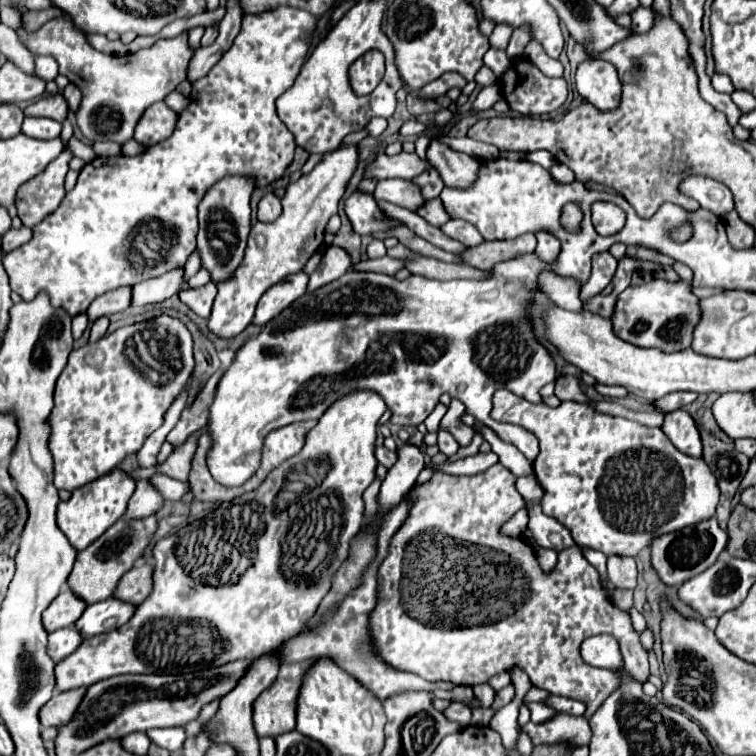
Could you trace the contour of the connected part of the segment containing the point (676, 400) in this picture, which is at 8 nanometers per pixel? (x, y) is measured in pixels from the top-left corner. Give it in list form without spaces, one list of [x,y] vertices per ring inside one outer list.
[[[671,393],[671,395],[665,395],[663,399],[659,399],[659,401],[657,401],[657,407],[659,407],[661,411],[669,413],[669,411],[677,411],[677,409],[693,403],[695,399],[697,399],[695,393]]]

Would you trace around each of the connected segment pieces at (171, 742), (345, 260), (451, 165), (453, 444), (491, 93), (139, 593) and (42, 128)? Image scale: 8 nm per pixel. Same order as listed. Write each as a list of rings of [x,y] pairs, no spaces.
[[[167,727],[167,729],[151,729],[147,731],[149,739],[153,743],[157,743],[159,747],[165,747],[169,749],[171,753],[177,753],[181,751],[183,743],[185,743],[185,729],[183,727]]]
[[[335,245],[327,247],[321,263],[309,277],[307,291],[315,291],[315,287],[323,287],[323,283],[331,283],[333,279],[339,279],[349,269],[351,269],[351,255],[341,247],[335,247]]]
[[[433,137],[427,149],[427,159],[441,173],[445,185],[465,187],[467,183],[471,183],[471,179],[475,177],[475,171],[479,169],[479,161],[469,157],[467,153],[453,151],[449,147],[441,147],[437,151],[437,143],[441,143],[439,137]]]
[[[442,428],[438,430],[438,447],[439,451],[446,456],[452,456],[458,451],[458,443],[453,436]]]
[[[495,81],[489,87],[483,87],[479,91],[479,99],[473,103],[473,109],[489,109],[493,107],[493,103],[497,103],[501,97],[501,85]]]
[[[143,563],[143,565],[129,569],[121,577],[113,597],[125,603],[139,605],[151,593],[151,571],[153,571],[151,563]]]
[[[25,117],[23,121],[23,135],[31,137],[31,139],[39,139],[39,141],[47,141],[47,139],[55,139],[61,133],[61,125],[57,121],[51,119],[43,119],[43,117]]]

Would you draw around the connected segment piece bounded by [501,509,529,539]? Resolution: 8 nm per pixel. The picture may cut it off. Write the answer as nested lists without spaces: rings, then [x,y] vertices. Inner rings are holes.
[[[521,509],[521,511],[517,511],[517,513],[503,525],[501,533],[517,539],[517,537],[523,533],[523,529],[527,527],[527,521],[529,521],[529,517],[527,517],[527,509]]]

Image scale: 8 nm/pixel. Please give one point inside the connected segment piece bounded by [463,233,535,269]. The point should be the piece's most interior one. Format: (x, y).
(485, 256)

